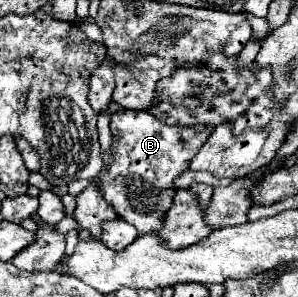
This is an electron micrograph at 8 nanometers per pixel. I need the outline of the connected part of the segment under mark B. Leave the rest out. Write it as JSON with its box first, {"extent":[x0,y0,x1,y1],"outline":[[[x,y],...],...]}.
{"extent":[96,110,212,234],"outline":[[[118,110],[118,112],[114,112],[110,116],[110,128],[112,128],[112,136],[114,136],[114,128],[116,128],[116,136],[112,138],[110,150],[102,154],[104,168],[98,174],[96,182],[100,184],[100,190],[102,190],[104,198],[106,198],[106,202],[110,202],[114,206],[114,210],[118,212],[118,216],[122,220],[136,226],[136,230],[140,234],[156,232],[162,226],[164,212],[172,204],[174,178],[178,174],[182,174],[184,170],[188,170],[190,158],[194,158],[194,154],[206,142],[212,128],[210,126],[194,126],[194,128],[184,130],[180,126],[166,126],[166,124],[162,124],[160,120],[156,120],[152,114],[148,114],[144,110],[142,112],[138,112],[138,110]]]}

